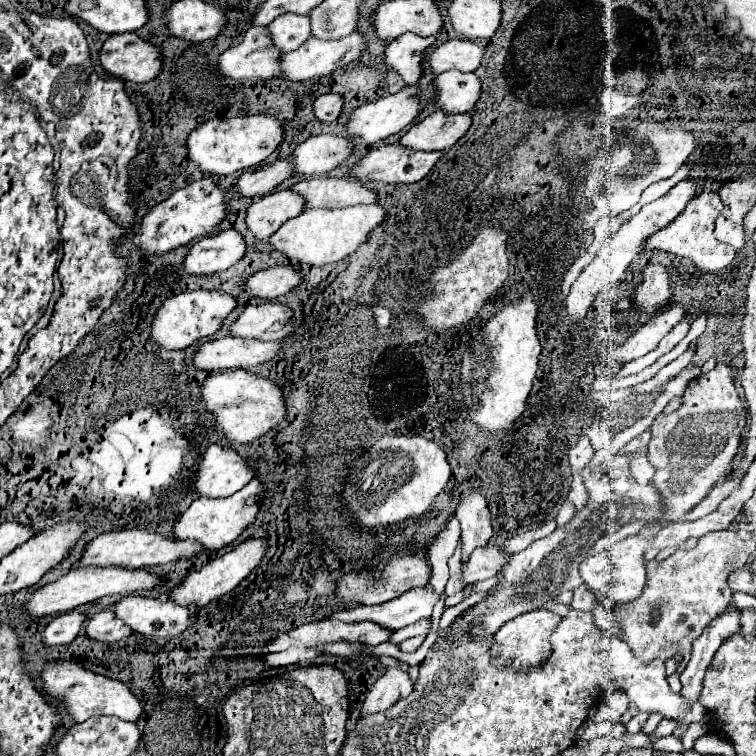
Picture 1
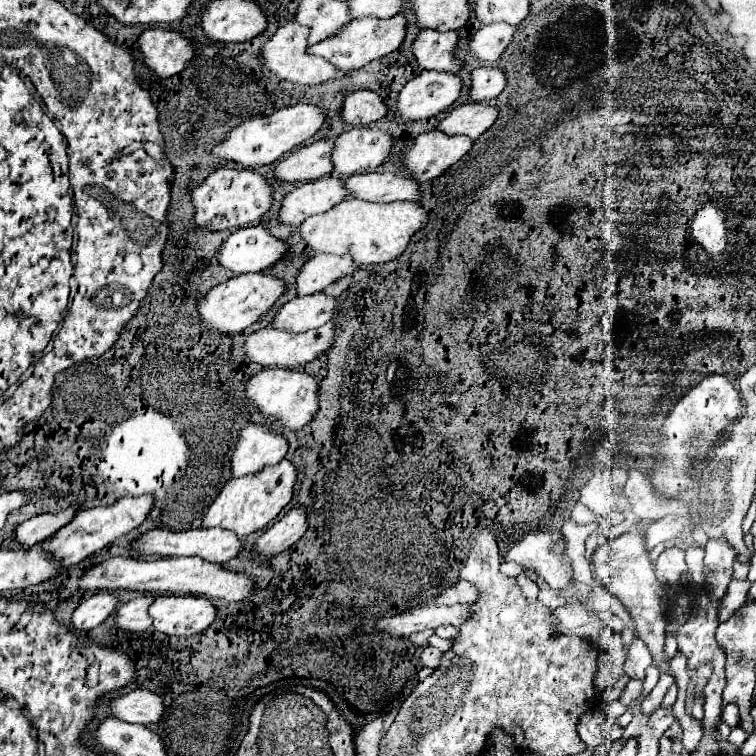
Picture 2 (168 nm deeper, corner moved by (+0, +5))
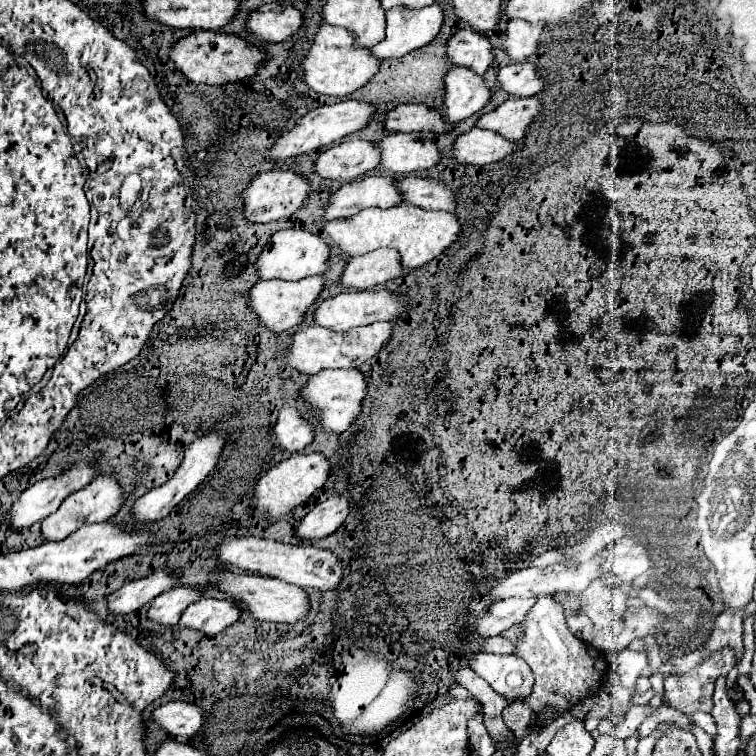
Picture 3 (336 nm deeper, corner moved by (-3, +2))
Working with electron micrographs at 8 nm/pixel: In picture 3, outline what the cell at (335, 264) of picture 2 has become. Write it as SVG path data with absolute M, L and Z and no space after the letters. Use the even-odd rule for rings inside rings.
M379 248L363 256L349 258L339 278L339 286L351 290L369 290L403 274L407 274L407 270L403 270L399 264L399 252Z

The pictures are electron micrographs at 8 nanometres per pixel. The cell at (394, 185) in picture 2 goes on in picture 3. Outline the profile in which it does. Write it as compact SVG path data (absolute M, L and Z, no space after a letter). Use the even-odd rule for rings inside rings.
M403 176L395 182L399 186L399 194L403 194L403 202L415 204L423 210L447 210L455 208L455 194L441 182L433 178L417 178Z

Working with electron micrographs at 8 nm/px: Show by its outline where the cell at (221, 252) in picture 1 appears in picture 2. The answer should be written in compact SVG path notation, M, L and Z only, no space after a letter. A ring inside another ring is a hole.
M260 225L244 227L234 231L224 247L220 249L220 265L230 269L236 275L250 271L266 271L278 265L290 247L286 241L274 237L268 229Z

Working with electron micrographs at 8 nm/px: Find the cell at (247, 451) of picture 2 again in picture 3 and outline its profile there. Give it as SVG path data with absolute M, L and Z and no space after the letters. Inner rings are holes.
M291 406L279 410L273 432L277 436L279 448L285 452L301 452L313 440L313 426Z

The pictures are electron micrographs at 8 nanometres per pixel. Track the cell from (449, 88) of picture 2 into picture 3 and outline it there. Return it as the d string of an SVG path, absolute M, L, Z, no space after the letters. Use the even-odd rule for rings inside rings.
M451 68L445 74L445 118L449 122L459 122L475 112L479 112L491 98L489 88L483 78L465 68Z

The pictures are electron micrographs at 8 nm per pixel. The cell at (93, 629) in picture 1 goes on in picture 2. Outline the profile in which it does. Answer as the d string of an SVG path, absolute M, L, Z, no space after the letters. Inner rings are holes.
M142 595L120 605L116 611L118 627L126 631L146 631L148 627L152 627L148 607L154 603L154 599L156 599L154 595Z

